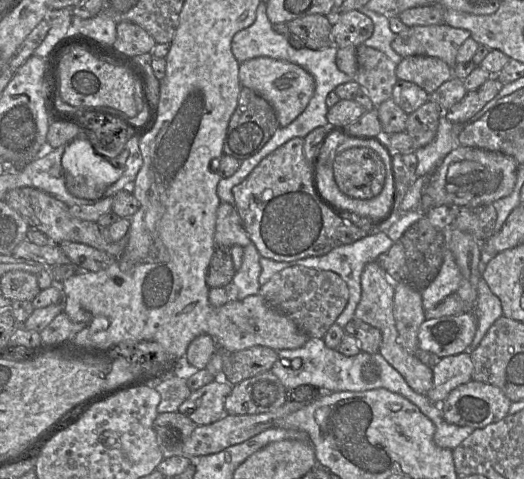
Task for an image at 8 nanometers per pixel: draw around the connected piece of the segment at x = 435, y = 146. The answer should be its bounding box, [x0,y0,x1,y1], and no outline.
[414,116,462,177]

